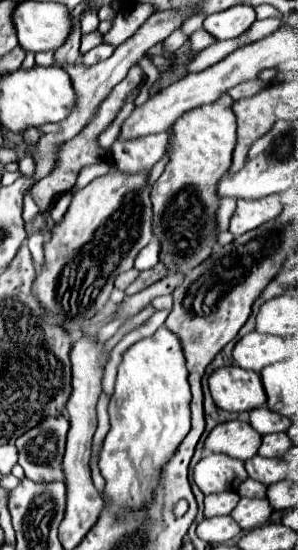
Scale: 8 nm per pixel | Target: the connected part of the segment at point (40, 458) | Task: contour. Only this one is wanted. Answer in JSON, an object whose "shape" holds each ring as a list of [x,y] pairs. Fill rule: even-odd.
{"shape":[[[65,417],[45,419],[17,439],[19,465],[35,483],[65,481],[61,459],[65,453],[69,423]]]}

